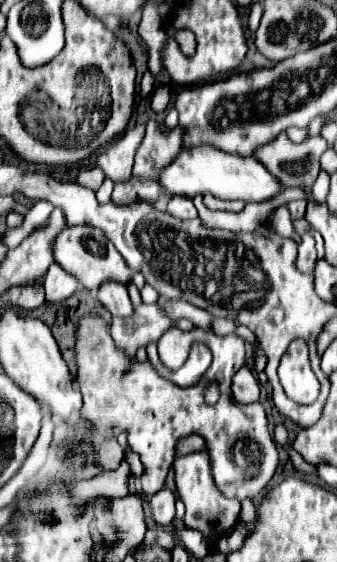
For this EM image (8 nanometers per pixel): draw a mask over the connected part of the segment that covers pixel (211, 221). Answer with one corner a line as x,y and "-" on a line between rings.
285,189
283,193
279,193
275,199
265,201
265,203
247,203
241,211
233,213
233,211
211,211
203,205
203,197
197,195
193,199
199,217
209,217
203,219
205,227
211,229
227,229
231,233
247,233
247,231
255,231
259,225
263,225
269,217
269,213
279,207
285,205
291,199
301,199
305,197
303,189

